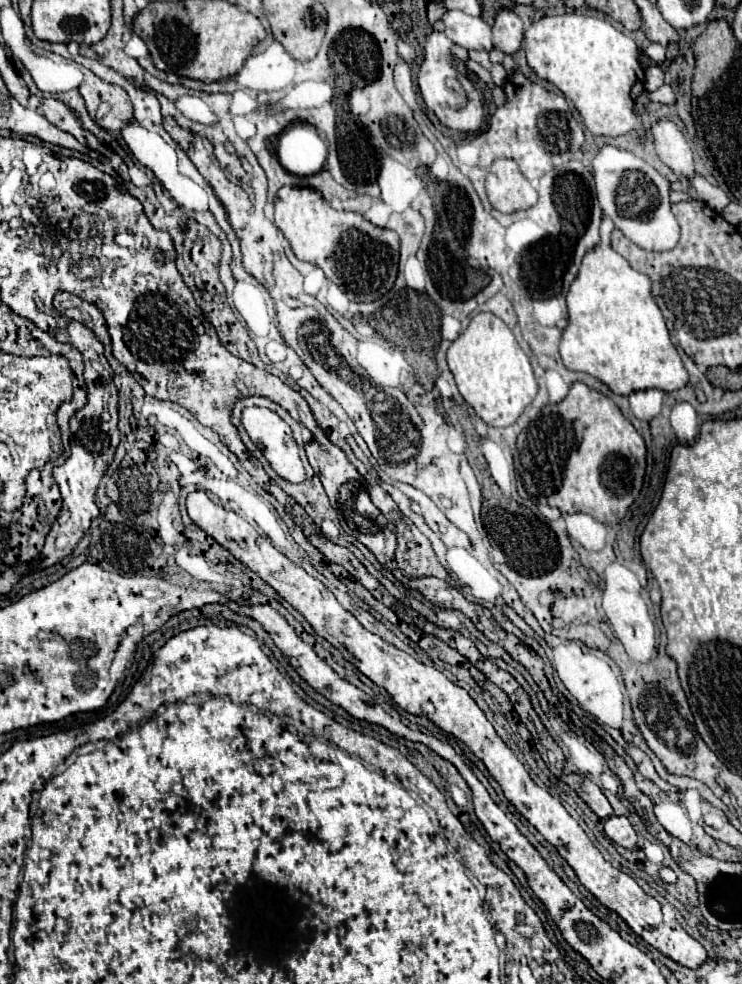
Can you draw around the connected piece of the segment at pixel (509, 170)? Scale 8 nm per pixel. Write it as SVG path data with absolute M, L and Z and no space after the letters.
M497 158L487 168L487 196L495 210L515 212L525 210L539 203L539 182L541 178L527 180L517 162L511 158Z

